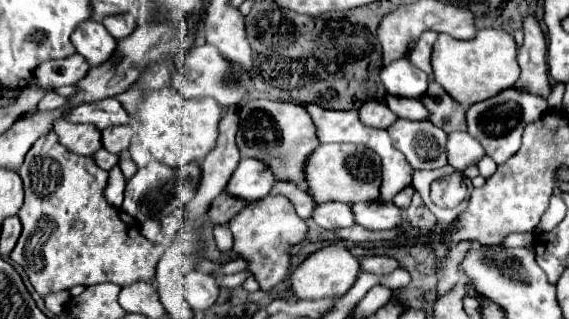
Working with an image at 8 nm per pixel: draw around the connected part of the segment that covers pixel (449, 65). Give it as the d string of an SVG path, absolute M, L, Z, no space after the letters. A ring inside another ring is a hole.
M480 27L476 31L476 37L468 41L452 39L450 35L438 35L432 53L432 67L436 83L440 83L448 95L452 95L464 107L510 89L520 75L514 37L508 31L496 27Z

